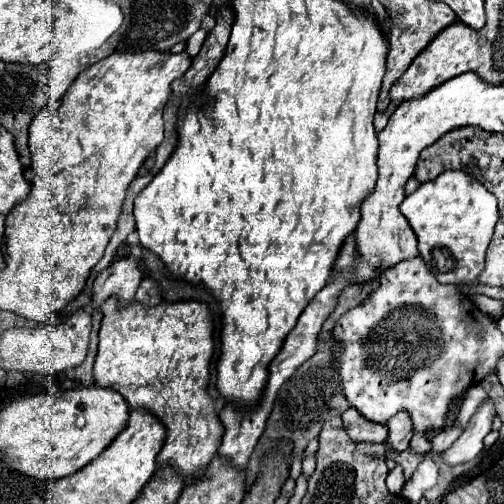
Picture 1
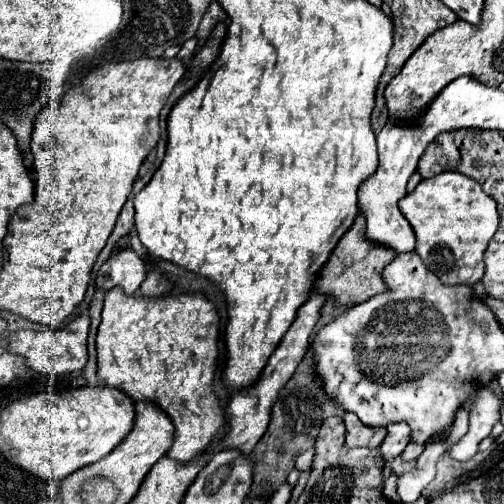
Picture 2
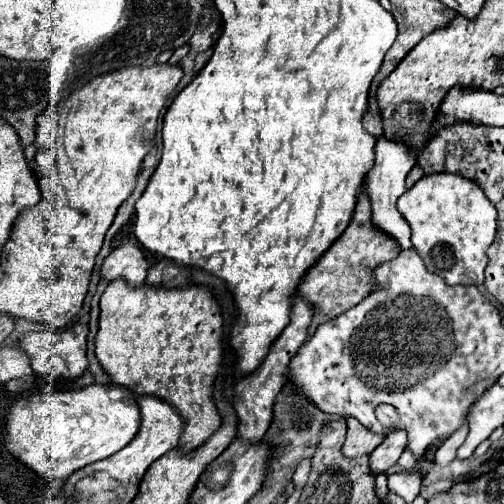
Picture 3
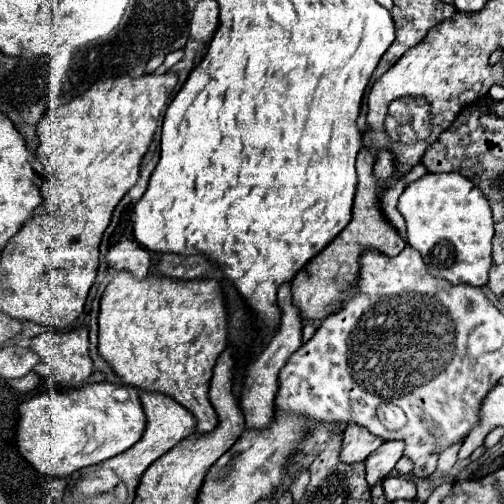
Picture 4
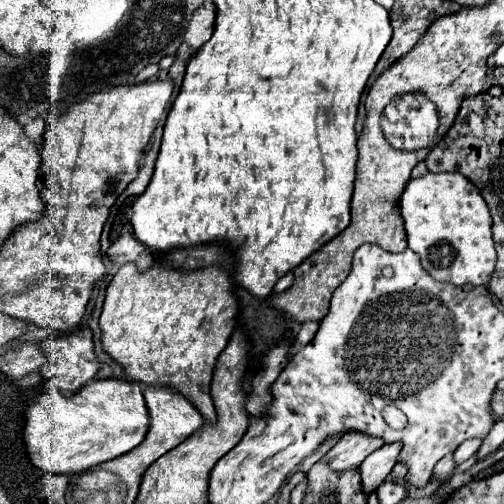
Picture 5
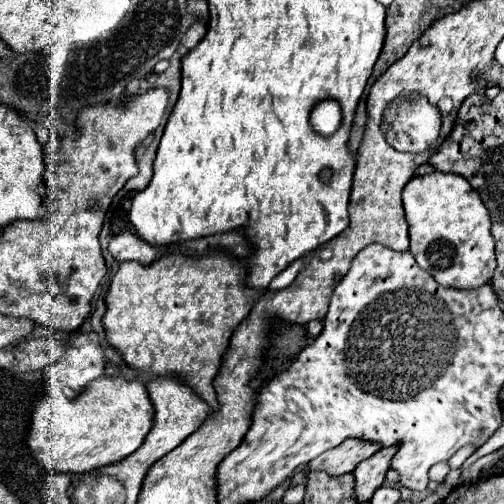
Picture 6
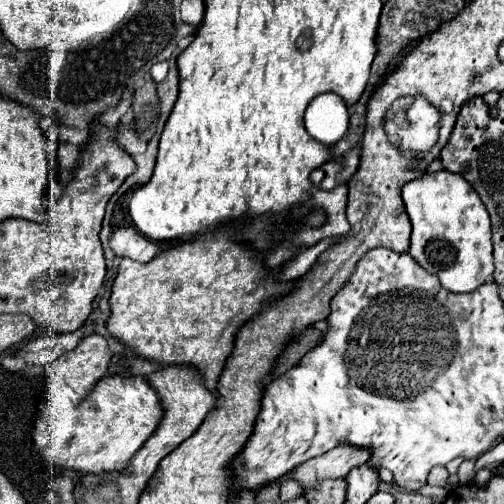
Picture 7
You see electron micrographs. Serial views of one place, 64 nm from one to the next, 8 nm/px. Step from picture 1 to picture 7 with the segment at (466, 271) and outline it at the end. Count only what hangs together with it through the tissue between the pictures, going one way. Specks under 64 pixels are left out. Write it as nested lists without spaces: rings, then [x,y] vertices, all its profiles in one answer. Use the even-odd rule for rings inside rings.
[[[440,170],[410,180],[402,188],[402,200],[412,222],[408,252],[424,270],[438,276],[444,288],[454,292],[472,292],[492,278],[490,216],[480,196],[476,196],[476,190],[460,174]]]

